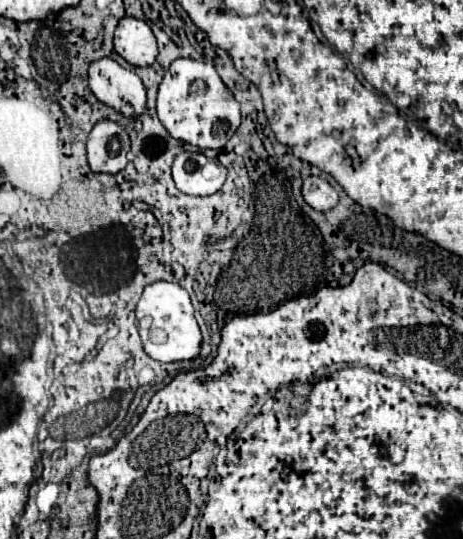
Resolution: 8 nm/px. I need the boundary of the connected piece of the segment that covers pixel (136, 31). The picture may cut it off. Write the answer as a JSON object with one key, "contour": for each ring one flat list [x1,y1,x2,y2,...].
{"contour":[[126,16,114,32,114,50,132,66,152,66,158,56,152,28,138,18]]}

